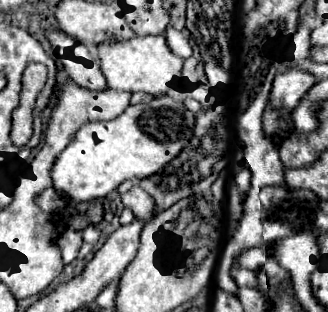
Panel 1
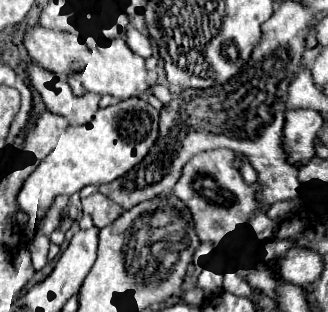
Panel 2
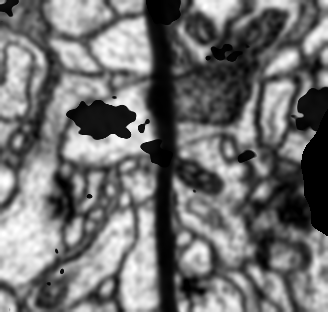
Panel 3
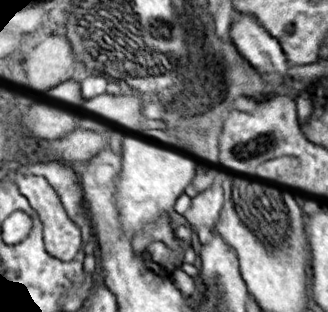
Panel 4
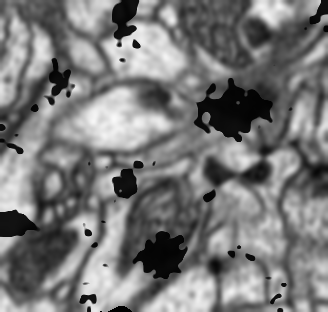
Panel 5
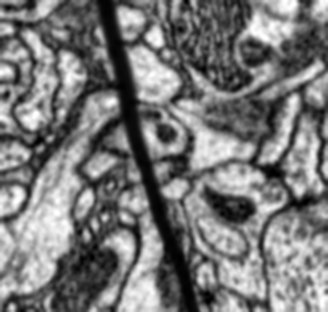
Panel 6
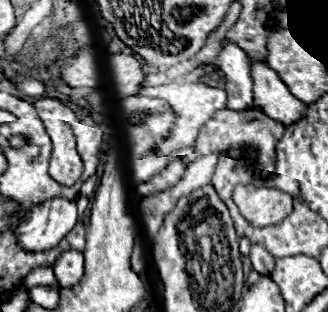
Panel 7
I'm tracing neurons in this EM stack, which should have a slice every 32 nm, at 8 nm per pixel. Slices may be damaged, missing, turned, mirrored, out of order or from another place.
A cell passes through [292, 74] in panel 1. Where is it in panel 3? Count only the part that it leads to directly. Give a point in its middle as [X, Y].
[274, 116]

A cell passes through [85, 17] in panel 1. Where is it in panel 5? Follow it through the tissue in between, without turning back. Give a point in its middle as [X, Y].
[89, 11]

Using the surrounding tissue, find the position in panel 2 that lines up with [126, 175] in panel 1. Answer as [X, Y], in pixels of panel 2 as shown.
[90, 178]

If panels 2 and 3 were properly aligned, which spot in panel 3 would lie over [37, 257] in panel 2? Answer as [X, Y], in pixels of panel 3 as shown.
[70, 237]

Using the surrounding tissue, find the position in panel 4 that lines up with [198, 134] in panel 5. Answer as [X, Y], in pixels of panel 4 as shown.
[207, 146]

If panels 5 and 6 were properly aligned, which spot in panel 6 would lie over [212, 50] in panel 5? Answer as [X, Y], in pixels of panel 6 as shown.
[204, 71]

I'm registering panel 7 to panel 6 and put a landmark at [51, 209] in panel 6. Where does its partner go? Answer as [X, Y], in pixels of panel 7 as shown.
[110, 266]

